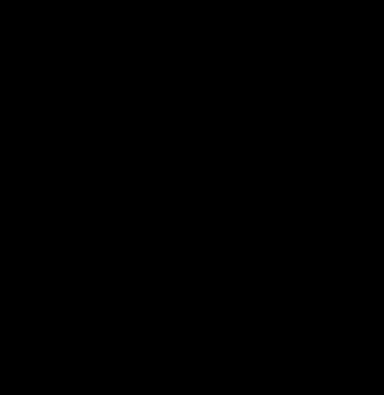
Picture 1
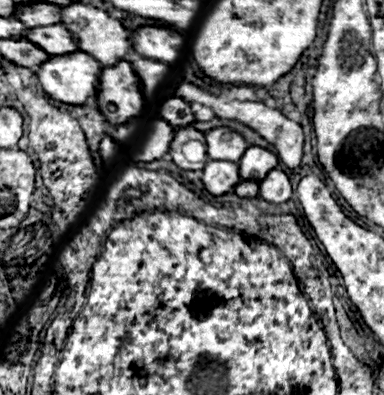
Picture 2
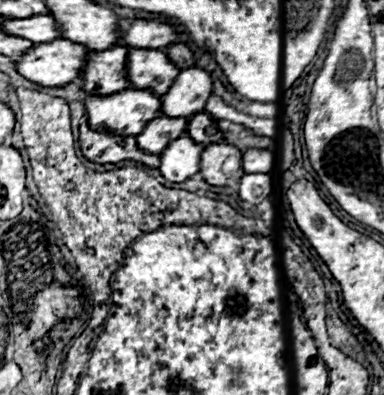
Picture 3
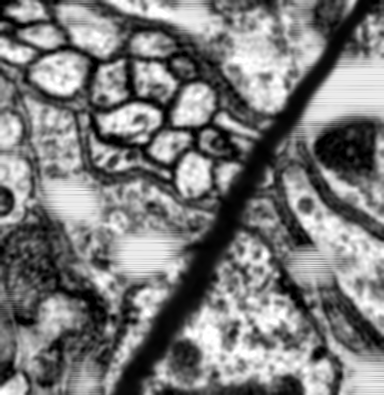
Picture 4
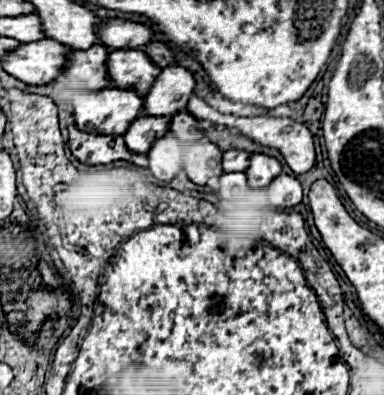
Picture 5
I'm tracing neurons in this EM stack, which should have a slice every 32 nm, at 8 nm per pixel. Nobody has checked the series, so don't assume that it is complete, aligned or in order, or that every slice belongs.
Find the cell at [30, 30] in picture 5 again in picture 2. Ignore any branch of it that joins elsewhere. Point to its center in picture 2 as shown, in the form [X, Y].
[54, 40]

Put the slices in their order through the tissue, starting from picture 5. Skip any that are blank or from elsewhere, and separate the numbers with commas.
5, 3, 4, 2

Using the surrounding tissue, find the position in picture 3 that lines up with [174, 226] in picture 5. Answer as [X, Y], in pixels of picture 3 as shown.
[185, 226]

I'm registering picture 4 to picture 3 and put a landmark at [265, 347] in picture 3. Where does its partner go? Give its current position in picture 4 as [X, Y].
[212, 326]

